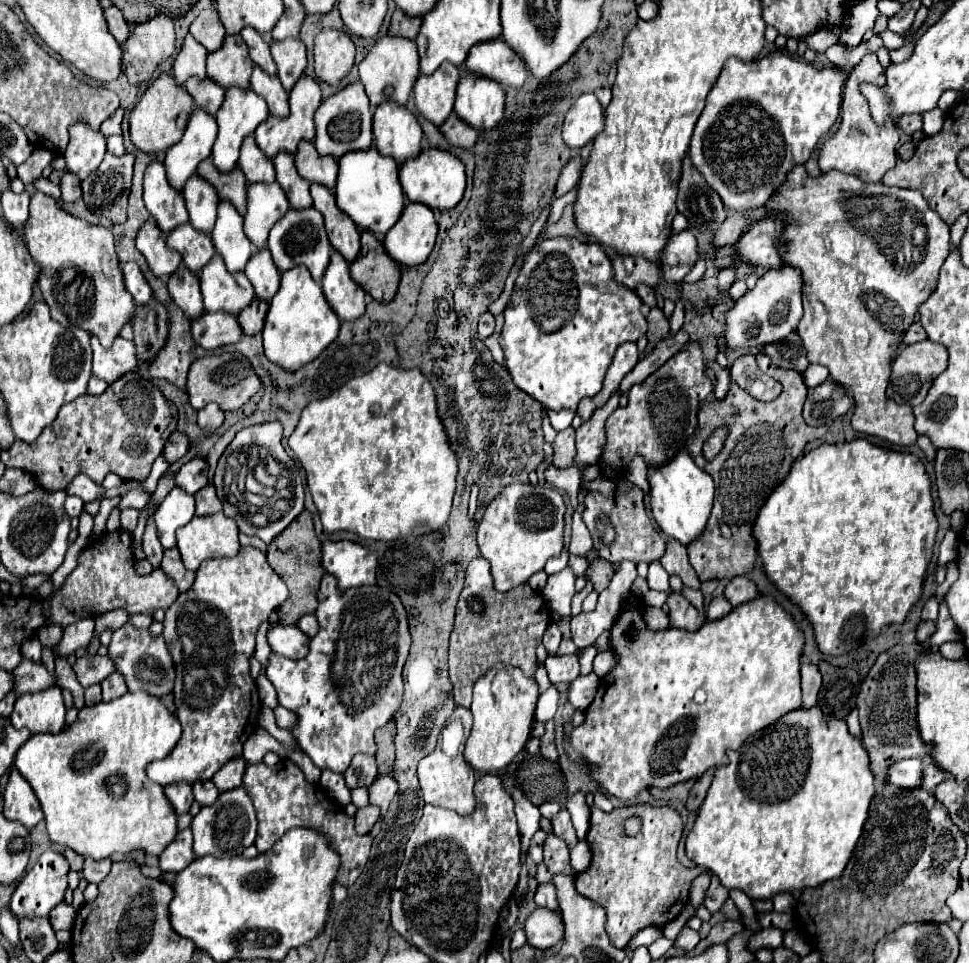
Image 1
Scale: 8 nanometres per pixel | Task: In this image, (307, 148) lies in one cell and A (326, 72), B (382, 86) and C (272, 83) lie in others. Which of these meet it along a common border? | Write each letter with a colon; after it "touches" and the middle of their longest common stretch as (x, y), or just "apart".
A: apart
B: apart
C: apart

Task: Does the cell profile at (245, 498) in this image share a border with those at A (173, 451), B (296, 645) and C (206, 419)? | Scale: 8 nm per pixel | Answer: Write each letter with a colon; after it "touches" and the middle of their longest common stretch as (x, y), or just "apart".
A: apart
B: apart
C: apart

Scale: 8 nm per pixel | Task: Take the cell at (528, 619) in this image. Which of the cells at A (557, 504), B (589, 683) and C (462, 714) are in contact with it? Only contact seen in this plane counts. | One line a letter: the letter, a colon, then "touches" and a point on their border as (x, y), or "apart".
A: touches (492, 578)
B: apart
C: touches (464, 706)

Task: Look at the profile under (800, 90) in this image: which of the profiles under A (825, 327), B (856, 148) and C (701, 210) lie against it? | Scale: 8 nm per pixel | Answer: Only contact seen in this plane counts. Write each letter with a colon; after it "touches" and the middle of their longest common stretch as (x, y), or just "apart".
A: touches (780, 183)
B: touches (842, 91)
C: touches (706, 181)

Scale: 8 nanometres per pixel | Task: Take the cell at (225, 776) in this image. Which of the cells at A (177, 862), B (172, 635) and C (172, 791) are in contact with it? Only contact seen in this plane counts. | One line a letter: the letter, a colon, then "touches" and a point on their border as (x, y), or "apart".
A: apart
B: touches (224, 763)
C: apart

